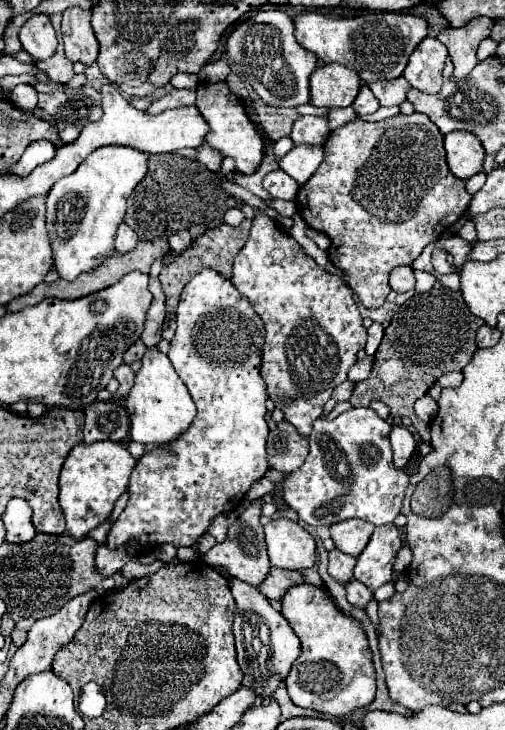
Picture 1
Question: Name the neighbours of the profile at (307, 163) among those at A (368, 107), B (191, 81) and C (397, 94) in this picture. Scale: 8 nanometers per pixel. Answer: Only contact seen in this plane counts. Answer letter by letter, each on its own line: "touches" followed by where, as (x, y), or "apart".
A: apart
B: apart
C: apart

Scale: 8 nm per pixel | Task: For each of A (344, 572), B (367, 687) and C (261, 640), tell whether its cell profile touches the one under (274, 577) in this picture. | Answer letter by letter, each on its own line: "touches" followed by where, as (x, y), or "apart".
A: apart
B: touches (290, 587)
C: touches (262, 594)

